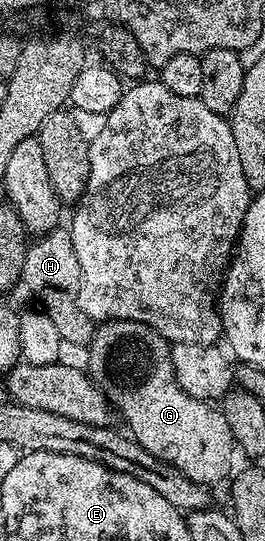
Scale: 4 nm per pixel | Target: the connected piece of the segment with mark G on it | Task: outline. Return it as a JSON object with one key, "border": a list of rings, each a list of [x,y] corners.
{"border":[[[110,319],[93,330],[86,351],[88,378],[99,387],[115,414],[124,418],[127,434],[146,453],[174,465],[178,473],[195,483],[213,485],[229,478],[234,452],[230,425],[215,406],[190,397],[180,388],[169,340],[141,323]]]}

